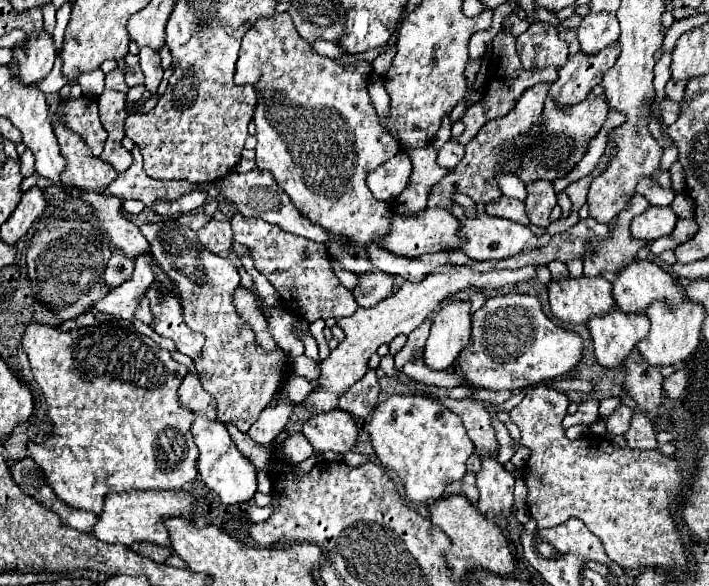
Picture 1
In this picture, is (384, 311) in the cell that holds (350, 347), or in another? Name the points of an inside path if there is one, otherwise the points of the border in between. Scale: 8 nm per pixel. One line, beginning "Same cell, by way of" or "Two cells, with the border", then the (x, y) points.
Same cell, by way of (352, 349), (378, 332)

